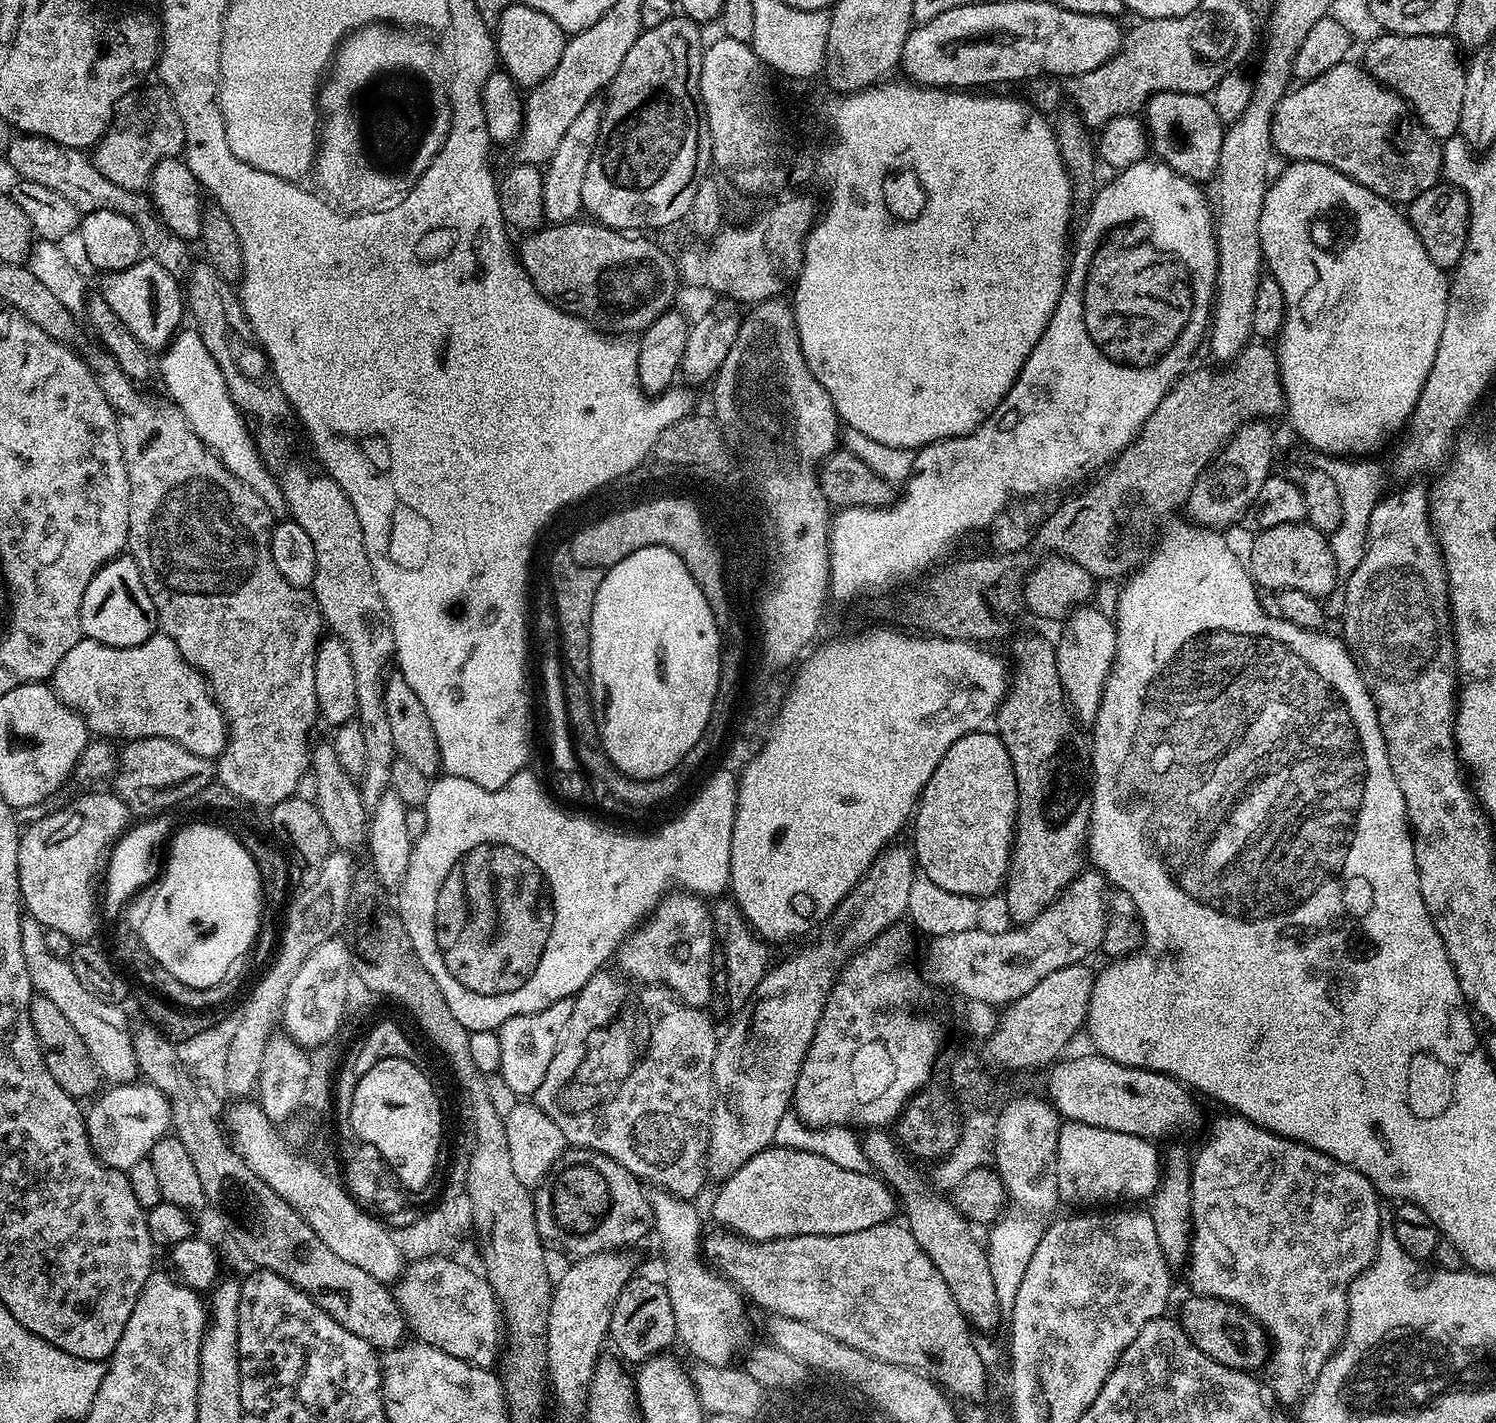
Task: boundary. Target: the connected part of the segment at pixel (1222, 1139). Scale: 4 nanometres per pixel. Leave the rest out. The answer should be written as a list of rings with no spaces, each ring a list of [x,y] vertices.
[[[1224,1114],[1228,1116],[1220,1116],[1212,1124],[1212,1129],[1208,1132],[1208,1137],[1204,1140],[1204,1145],[1201,1146],[1197,1152],[1191,1157],[1192,1161],[1192,1179],[1195,1181],[1192,1185],[1192,1246],[1188,1250],[1186,1257],[1186,1269],[1188,1268],[1188,1284],[1192,1287],[1191,1291],[1198,1296],[1213,1296],[1219,1300],[1229,1300],[1231,1304],[1239,1306],[1243,1312],[1248,1313],[1258,1321],[1264,1328],[1265,1332],[1270,1337],[1270,1363],[1267,1365],[1266,1373],[1268,1372],[1268,1384],[1272,1387],[1272,1392],[1284,1404],[1292,1404],[1292,1406],[1299,1405],[1300,1401],[1304,1399],[1306,1393],[1312,1389],[1312,1383],[1316,1381],[1322,1366],[1332,1356],[1333,1352],[1340,1347],[1340,1341],[1344,1339],[1348,1330],[1348,1287],[1352,1284],[1352,1279],[1358,1275],[1359,1272],[1364,1271],[1372,1265],[1372,1259],[1376,1257],[1376,1247],[1380,1241],[1380,1229],[1382,1221],[1380,1221],[1380,1203],[1381,1197],[1378,1195],[1375,1186],[1370,1182],[1370,1178],[1366,1178],[1358,1170],[1354,1170],[1350,1166],[1346,1166],[1342,1162],[1338,1162],[1334,1158],[1330,1158],[1326,1153],[1319,1152],[1316,1148],[1310,1147],[1308,1144],[1303,1144],[1297,1140],[1291,1140],[1285,1136],[1274,1134],[1270,1130],[1266,1130],[1262,1126],[1258,1126],[1254,1122],[1247,1120],[1245,1116],[1238,1116],[1235,1114]]]

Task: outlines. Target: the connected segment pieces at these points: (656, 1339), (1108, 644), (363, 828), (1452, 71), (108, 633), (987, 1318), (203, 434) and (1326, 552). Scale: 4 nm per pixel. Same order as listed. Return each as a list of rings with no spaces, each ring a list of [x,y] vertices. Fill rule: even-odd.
[[[639,1276],[628,1280],[622,1294],[618,1294],[618,1302],[614,1302],[608,1327],[611,1343],[616,1343],[617,1350],[621,1352],[619,1355],[633,1366],[642,1365],[645,1360],[667,1349],[671,1340],[673,1342],[677,1339],[674,1310],[671,1309],[665,1285],[659,1279],[647,1280]]]
[[[1080,606],[1063,621],[1064,633],[1060,636],[1060,644],[1055,645],[1058,678],[1062,682],[1064,697],[1068,699],[1068,707],[1075,719],[1091,725],[1098,714],[1098,706],[1102,702],[1104,687],[1112,672],[1112,663],[1116,660],[1116,625],[1113,617],[1099,612],[1093,606]]]
[[[324,742],[311,749],[310,774],[318,782],[318,794],[315,798],[316,809],[322,814],[322,822],[330,830],[330,838],[337,849],[355,853],[356,848],[363,849],[368,843],[369,813],[360,797],[360,785],[338,762],[338,754],[331,743]]]
[[[1376,34],[1364,52],[1363,67],[1379,84],[1390,88],[1407,100],[1420,127],[1425,128],[1437,141],[1443,142],[1459,133],[1459,119],[1462,118],[1462,100],[1466,89],[1466,64],[1460,61],[1461,49],[1451,35],[1443,36],[1398,36]]]
[[[131,555],[117,556],[110,563],[103,564],[98,574],[90,578],[86,594],[82,594],[80,631],[87,639],[97,640],[115,648],[138,646],[157,635],[156,607],[142,582],[142,570],[138,570]]]
[[[869,1129],[862,1137],[863,1152],[873,1169],[898,1197],[906,1226],[914,1234],[918,1246],[938,1266],[938,1274],[950,1286],[950,1294],[960,1308],[964,1319],[973,1329],[988,1332],[996,1323],[1001,1323],[997,1291],[990,1276],[987,1251],[972,1237],[969,1221],[947,1195],[941,1194],[927,1179],[924,1180],[900,1157],[901,1149],[895,1139],[883,1129]],[[900,1151],[900,1152],[899,1152]],[[908,1219],[908,1220],[907,1220]]]
[[[195,330],[177,332],[171,344],[163,349],[159,356],[158,376],[160,372],[161,378],[164,379],[163,391],[167,399],[179,406],[180,413],[184,415],[194,434],[198,434],[204,445],[215,452],[226,466],[226,470],[230,470],[230,474],[246,482],[246,486],[250,486],[263,498],[273,514],[283,513],[284,495],[280,492],[280,485],[260,459],[253,433],[240,409],[230,398],[226,382],[222,378],[222,370],[218,370],[218,362],[210,358],[210,350],[206,350],[206,342],[202,342],[200,333]]]
[[[1307,522],[1287,524],[1286,526],[1274,526],[1265,532],[1255,533],[1252,544],[1252,553],[1246,559],[1246,567],[1249,576],[1261,589],[1272,588],[1273,593],[1282,590],[1302,590],[1302,594],[1310,594],[1317,598],[1327,598],[1337,591],[1338,573],[1336,571],[1336,559],[1332,553],[1332,545],[1329,537]]]

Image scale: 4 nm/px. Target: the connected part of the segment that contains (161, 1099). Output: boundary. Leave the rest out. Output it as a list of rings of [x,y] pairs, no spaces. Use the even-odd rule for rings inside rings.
[[[129,1082],[127,1084],[112,1084],[107,1090],[101,1091],[91,1101],[92,1109],[87,1109],[86,1123],[88,1125],[88,1137],[94,1154],[106,1166],[127,1170],[134,1166],[134,1162],[145,1159],[151,1153],[154,1145],[163,1136],[169,1135],[172,1128],[172,1107],[162,1090],[147,1082]]]

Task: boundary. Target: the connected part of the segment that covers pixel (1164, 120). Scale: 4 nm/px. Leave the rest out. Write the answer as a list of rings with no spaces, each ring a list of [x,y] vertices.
[[[1166,92],[1151,108],[1152,113],[1146,116],[1146,131],[1150,137],[1151,151],[1156,151],[1155,155],[1163,163],[1187,180],[1205,182],[1204,180],[1210,179],[1211,176],[1213,179],[1220,171],[1220,155],[1226,126],[1220,121],[1218,114],[1214,114],[1211,99],[1204,94]]]

